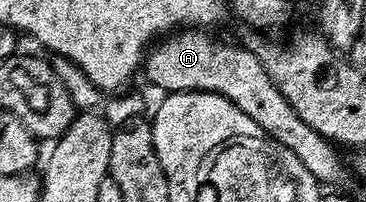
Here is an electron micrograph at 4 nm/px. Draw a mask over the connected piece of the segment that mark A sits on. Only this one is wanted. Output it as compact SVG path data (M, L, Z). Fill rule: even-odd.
M181 28L159 39L149 49L142 63L142 74L158 89L164 90L160 92L181 94L199 90L205 94L221 94L246 112L246 116L250 116L250 120L254 120L254 124L258 124L264 133L278 140L278 144L290 148L290 152L294 152L294 156L306 164L306 172L310 172L317 182L344 182L348 174L350 178L349 167L336 151L339 149L314 132L314 128L310 128L310 124L306 124L302 116L290 108L286 96L278 92L274 80L270 80L266 68L247 45L235 46L232 42L223 42L204 28Z

